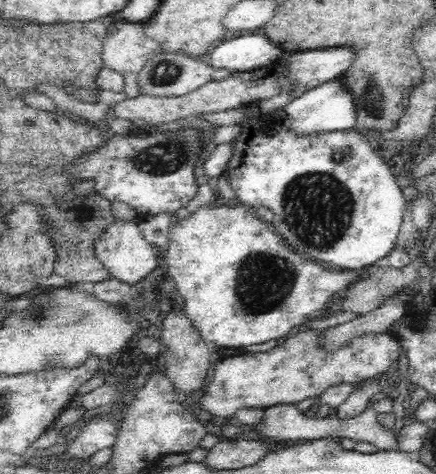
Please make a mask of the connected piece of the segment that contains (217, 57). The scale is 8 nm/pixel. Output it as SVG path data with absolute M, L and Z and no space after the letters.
M243 35L236 39L225 40L216 48L213 48L211 54L206 59L214 70L227 69L233 74L251 73L261 71L287 57L286 52L277 47L273 47L263 35Z

